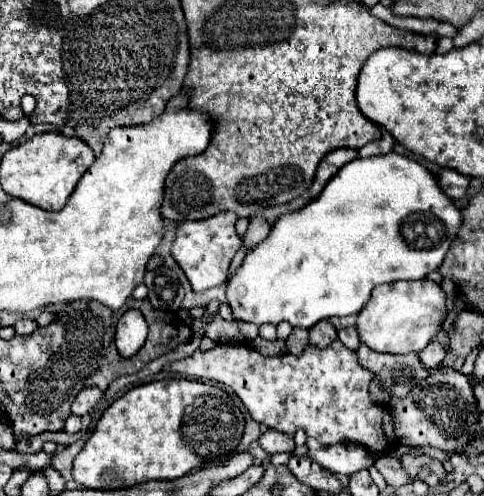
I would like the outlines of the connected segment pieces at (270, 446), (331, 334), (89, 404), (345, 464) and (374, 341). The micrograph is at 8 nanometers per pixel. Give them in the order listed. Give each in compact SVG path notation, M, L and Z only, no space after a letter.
M265 430L265 434L261 434L259 444L265 448L267 454L277 454L277 452L289 452L293 454L295 450L295 442L291 434L281 434L275 430Z
M323 320L309 330L309 344L317 348L329 346L335 338L337 338L337 330L329 324L329 320Z
M87 388L87 390L81 390L79 396L75 398L75 402L71 404L71 414L75 414L75 416L87 414L87 412L99 402L101 396L103 396L103 392L101 392L99 388Z
M307 438L309 458L319 462L325 470L341 476L351 476L363 468L369 468L375 460L373 454L355 442L341 442L335 446L323 446L315 438Z
M423 278L415 282L389 282L377 286L371 294L367 306L357 314L357 334L363 344L375 352L391 354L409 354L421 352L441 326L445 312L445 292L439 284Z

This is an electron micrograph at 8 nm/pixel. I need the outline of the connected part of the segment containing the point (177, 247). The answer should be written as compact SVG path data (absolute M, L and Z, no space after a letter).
M219 212L217 216L205 220L181 222L171 254L187 274L195 292L203 292L207 288L221 286L227 282L229 264L241 246L241 238L235 232L235 222L237 222L237 214L231 212Z

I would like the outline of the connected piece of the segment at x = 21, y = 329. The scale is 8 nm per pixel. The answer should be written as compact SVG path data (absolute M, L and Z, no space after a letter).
M19 318L19 320L13 324L13 328L15 328L15 332L17 332L19 336L27 336L27 334L33 334L33 332L35 332L37 322L31 320L31 318Z

